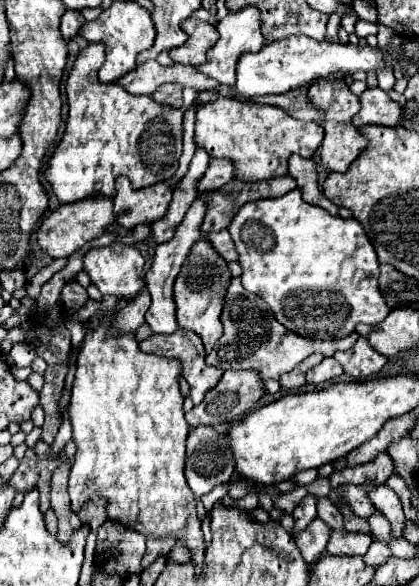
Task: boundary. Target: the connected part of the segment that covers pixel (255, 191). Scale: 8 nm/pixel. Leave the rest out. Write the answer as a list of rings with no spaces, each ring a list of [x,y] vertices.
[[[290,175],[272,179],[272,181],[258,181],[258,183],[242,183],[242,181],[228,181],[220,189],[198,193],[206,201],[206,215],[200,225],[202,235],[222,231],[230,225],[238,209],[250,201],[282,197],[288,191],[296,189],[296,181]]]

